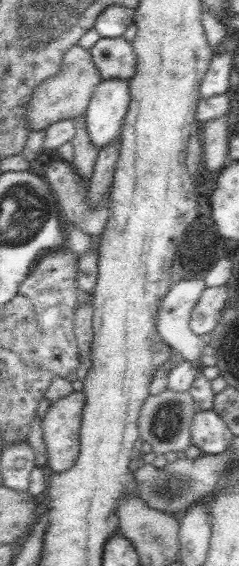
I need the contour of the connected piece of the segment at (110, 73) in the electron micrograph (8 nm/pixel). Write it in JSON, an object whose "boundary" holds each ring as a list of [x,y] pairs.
{"boundary":[[[122,36],[100,38],[90,51],[103,80],[119,77],[130,80],[137,73],[137,56],[133,46]]]}

